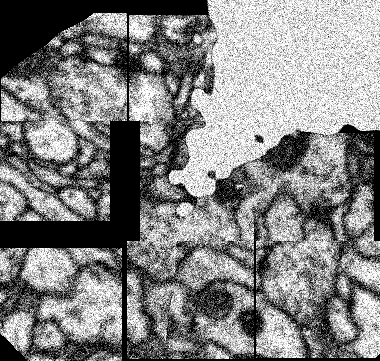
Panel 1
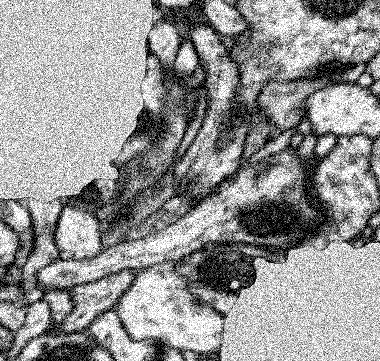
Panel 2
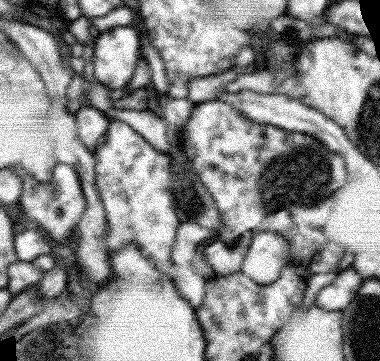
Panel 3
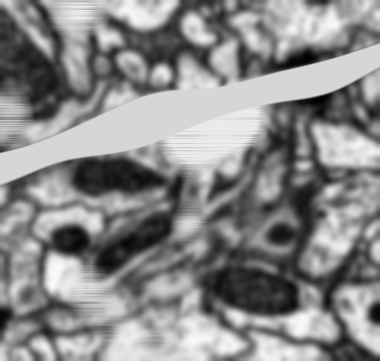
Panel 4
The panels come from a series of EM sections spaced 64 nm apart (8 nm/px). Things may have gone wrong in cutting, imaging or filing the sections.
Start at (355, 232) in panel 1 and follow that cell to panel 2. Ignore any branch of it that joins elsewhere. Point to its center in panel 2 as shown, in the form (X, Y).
(60, 301)

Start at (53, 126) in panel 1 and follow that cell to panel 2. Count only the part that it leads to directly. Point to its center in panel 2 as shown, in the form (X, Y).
(340, 108)

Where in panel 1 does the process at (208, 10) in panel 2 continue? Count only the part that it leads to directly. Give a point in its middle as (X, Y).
(48, 337)

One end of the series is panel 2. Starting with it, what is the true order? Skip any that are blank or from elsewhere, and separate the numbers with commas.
2, 4, 3, 1

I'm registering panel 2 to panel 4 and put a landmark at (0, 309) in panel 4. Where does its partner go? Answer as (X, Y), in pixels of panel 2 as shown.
(16, 268)

